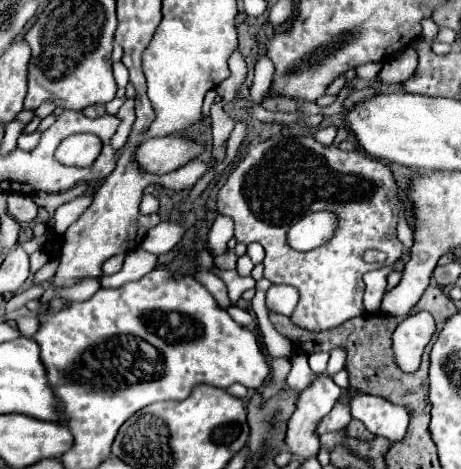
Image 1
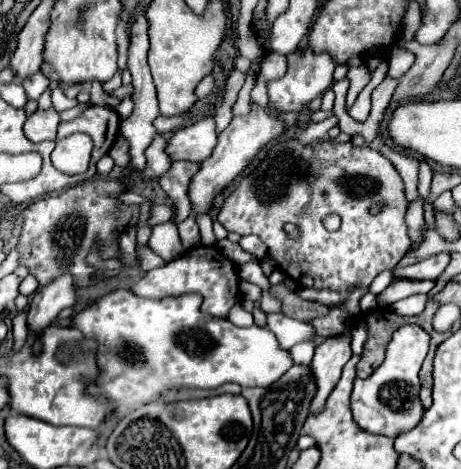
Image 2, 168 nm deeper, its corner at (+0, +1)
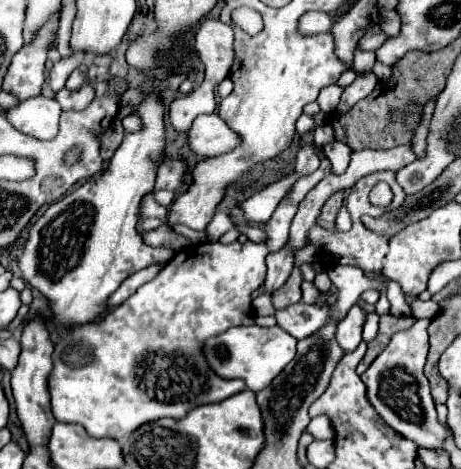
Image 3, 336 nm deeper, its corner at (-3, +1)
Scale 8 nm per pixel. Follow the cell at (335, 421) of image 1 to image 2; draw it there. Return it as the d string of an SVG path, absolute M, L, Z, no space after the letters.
M418 325L400 327L398 331L394 331L392 341L386 347L386 357L382 365L370 377L354 381L350 407L356 423L362 429L394 439L400 433L412 431L422 421L424 407L418 397L420 391L418 371L428 353L428 343L430 335L422 327Z

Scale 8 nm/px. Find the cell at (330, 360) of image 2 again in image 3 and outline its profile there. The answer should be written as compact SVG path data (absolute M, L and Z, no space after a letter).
M353 305L347 317L337 325L337 331L335 331L335 339L343 349L343 353L351 353L361 343L363 323L365 323L365 311Z

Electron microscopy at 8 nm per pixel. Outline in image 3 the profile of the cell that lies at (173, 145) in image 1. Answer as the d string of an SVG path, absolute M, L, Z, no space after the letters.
M217 113L199 115L187 133L189 149L201 157L217 157L239 145L239 137Z

